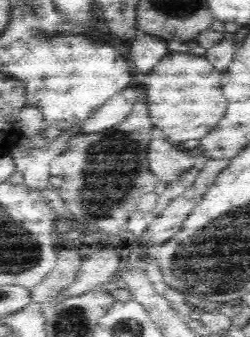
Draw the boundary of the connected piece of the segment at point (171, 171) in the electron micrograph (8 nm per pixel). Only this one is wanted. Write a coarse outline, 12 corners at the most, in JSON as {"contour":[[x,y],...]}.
{"contour":[[168,141],[147,151],[150,170],[168,185],[203,161]]}

